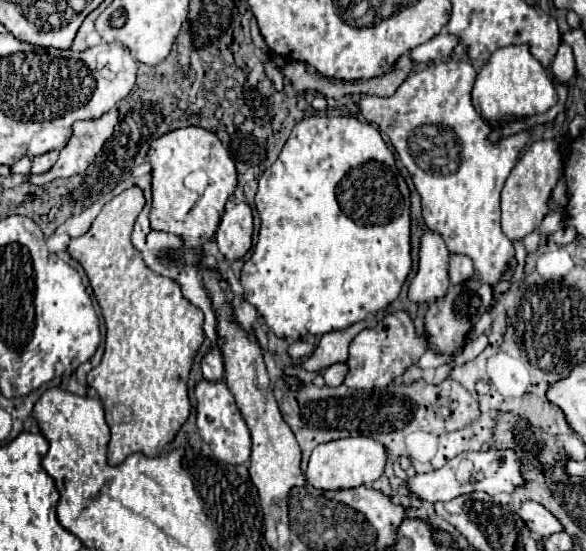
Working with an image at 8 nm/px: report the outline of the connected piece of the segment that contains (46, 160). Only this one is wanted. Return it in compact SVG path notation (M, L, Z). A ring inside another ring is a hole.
M51 150L51 152L45 152L45 154L41 154L41 156L35 156L35 158L33 158L31 172L33 172L33 174L47 172L47 170L57 162L57 156L59 156L57 150Z

